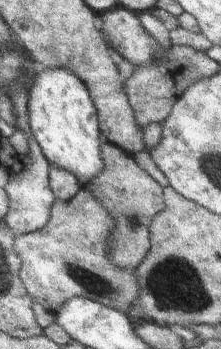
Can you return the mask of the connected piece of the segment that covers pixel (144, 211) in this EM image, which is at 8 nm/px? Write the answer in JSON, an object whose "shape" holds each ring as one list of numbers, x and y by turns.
{"shape":[[102,141,101,156,104,167,88,185,96,199,111,213,115,228,111,233,111,260,122,269,134,270,149,252,149,227,164,209,163,187,146,170,138,166,133,156,115,145]]}

